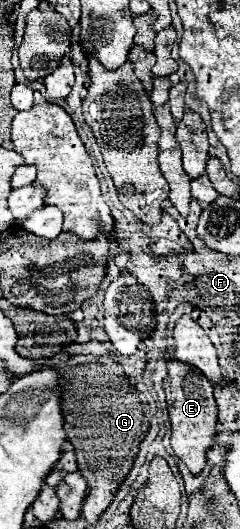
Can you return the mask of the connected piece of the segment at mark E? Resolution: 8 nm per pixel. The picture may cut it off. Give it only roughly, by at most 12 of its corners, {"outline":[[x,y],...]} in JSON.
{"outline":[[167,362],[171,446],[193,476],[217,436],[213,384]]}

